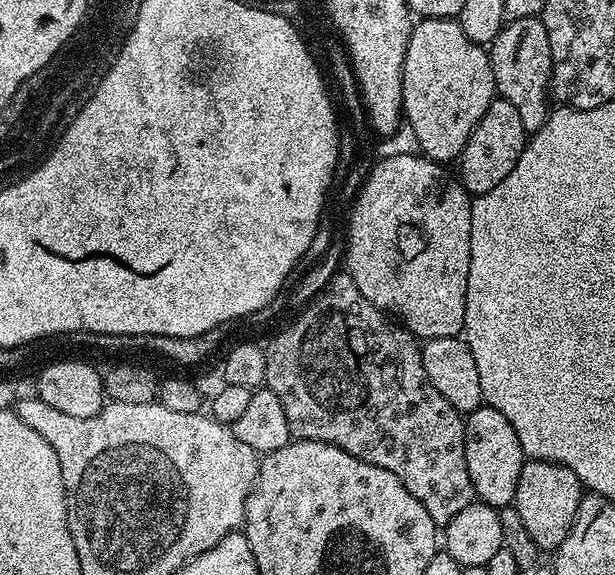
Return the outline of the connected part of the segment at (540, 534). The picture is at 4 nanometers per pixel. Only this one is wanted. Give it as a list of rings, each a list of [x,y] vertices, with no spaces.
[[[525,459],[522,474],[518,478],[518,490],[514,505],[521,515],[527,533],[540,550],[555,550],[570,534],[576,511],[582,499],[580,479],[565,464],[551,464],[545,460]]]

